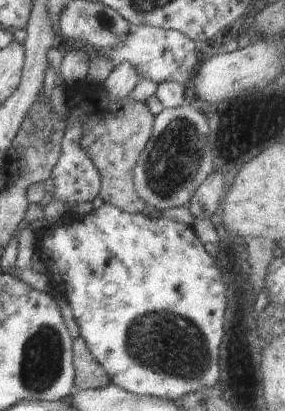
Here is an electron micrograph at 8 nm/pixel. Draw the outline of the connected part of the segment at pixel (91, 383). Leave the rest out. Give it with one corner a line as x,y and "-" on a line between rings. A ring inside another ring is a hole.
81,337
73,340
73,368
75,369
73,387
76,390
102,389
111,383
103,366
94,359

